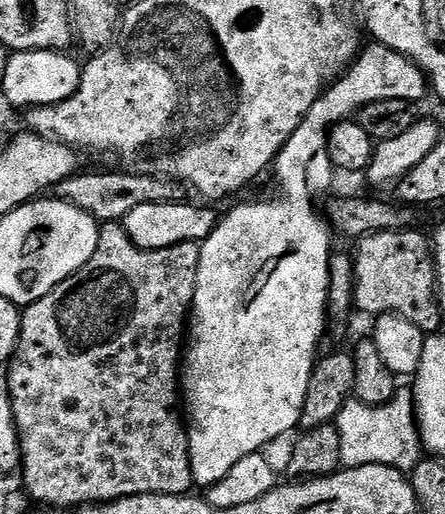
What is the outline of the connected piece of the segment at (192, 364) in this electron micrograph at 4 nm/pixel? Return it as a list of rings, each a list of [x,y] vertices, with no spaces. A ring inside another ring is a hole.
[[[371,43],[371,46],[364,48],[356,56],[352,66],[334,82],[324,93],[313,103],[313,107],[305,115],[305,119],[297,127],[297,131],[283,145],[283,149],[273,162],[273,174],[279,180],[279,189],[283,192],[283,197],[287,201],[247,201],[244,205],[239,205],[236,209],[231,209],[227,214],[218,218],[215,230],[212,231],[199,245],[199,266],[197,267],[197,287],[195,288],[195,303],[191,306],[189,314],[189,336],[185,341],[185,352],[181,357],[181,401],[185,406],[185,413],[189,420],[186,422],[187,442],[191,452],[191,470],[195,485],[210,487],[216,485],[241,459],[249,455],[266,450],[266,445],[270,441],[275,441],[278,437],[283,437],[291,428],[299,425],[299,420],[305,407],[305,391],[309,391],[309,379],[315,370],[317,354],[320,352],[319,340],[323,337],[323,328],[328,328],[329,318],[327,315],[327,292],[329,291],[329,267],[333,256],[331,249],[332,230],[328,222],[322,216],[315,214],[314,201],[326,191],[331,185],[331,173],[333,166],[331,156],[327,150],[327,138],[332,128],[340,121],[358,114],[363,106],[369,103],[377,103],[381,99],[401,99],[412,103],[419,103],[426,93],[429,93],[429,82],[418,67],[411,62],[408,57],[393,51],[389,47],[378,43]]]

